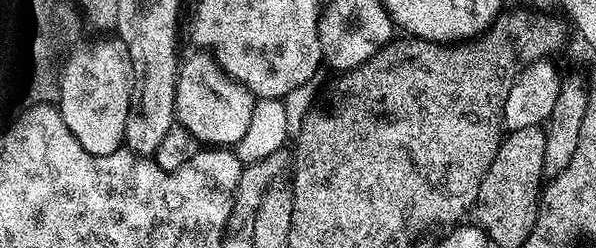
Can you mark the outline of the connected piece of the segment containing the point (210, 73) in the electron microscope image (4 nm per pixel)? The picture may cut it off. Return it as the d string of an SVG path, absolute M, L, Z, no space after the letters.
M196 52L180 63L180 75L176 77L176 122L184 126L196 141L205 147L235 147L242 140L256 102L252 93L225 74L210 54Z

